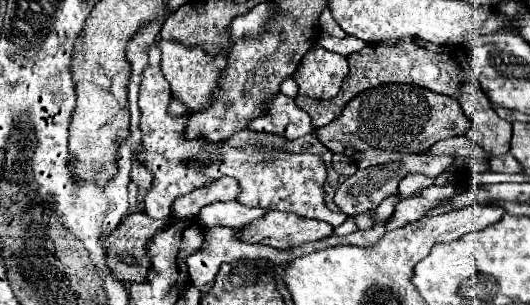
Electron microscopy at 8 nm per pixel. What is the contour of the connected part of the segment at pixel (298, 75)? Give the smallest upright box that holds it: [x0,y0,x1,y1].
[292,45,350,101]

